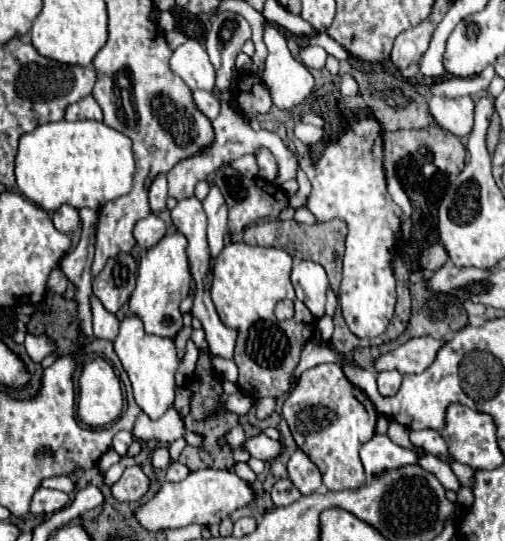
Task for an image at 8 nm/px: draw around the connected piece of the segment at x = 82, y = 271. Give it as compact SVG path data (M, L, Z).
M81 208L79 210L83 232L81 240L75 250L67 252L65 258L61 260L63 274L73 282L75 286L75 296L73 302L77 304L79 312L79 326L81 334L86 338L93 337L92 313L90 308L91 298L91 262L93 262L93 246L95 246L95 226L97 226L97 212L91 208Z

